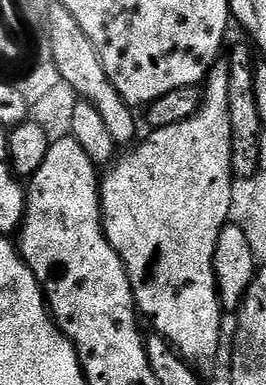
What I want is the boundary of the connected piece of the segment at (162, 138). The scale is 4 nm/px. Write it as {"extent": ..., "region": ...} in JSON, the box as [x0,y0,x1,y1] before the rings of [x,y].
{"extent":[100,62,234,364],"region":[[[217,62],[208,73],[206,82],[216,91],[205,97],[193,118],[170,124],[161,130],[152,130],[149,142],[141,141],[133,145],[111,163],[107,171],[109,174],[103,175],[100,184],[104,235],[126,268],[139,313],[152,321],[156,329],[153,331],[172,343],[176,353],[189,364],[208,362],[219,352],[220,329],[226,317],[220,304],[220,294],[216,290],[214,252],[222,228],[230,222],[228,213],[234,181],[228,62]]]}

